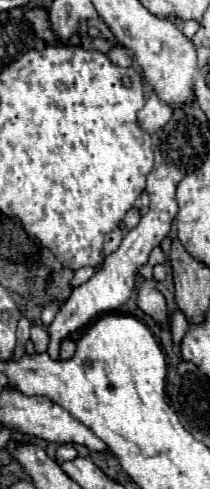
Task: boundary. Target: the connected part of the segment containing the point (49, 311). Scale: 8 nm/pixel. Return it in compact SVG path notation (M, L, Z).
M53 301L50 305L44 307L40 317L41 323L45 326L49 326L55 318L55 315L59 311L60 307L61 305L58 301Z

